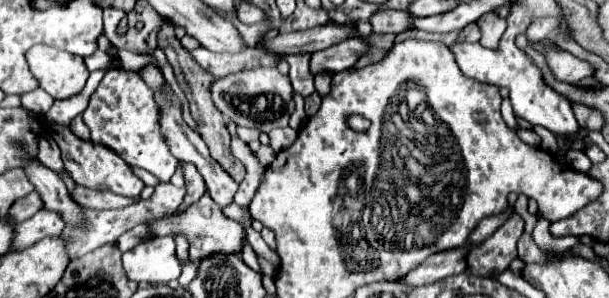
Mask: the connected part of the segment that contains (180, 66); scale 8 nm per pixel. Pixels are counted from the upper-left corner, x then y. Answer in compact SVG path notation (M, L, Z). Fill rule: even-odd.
M167 23L167 27L163 27L163 31L159 33L159 47L163 49L163 53L167 55L169 63L173 65L173 71L175 71L175 75L177 75L177 83L179 83L179 87L185 91L185 95L187 95L187 99L189 99L189 103L191 103L191 115L195 117L195 121L197 121L197 125L199 125L201 137L203 137L203 141L207 143L209 151L211 151L211 157L213 157L237 183L241 183L243 177L245 177L245 167L243 167L241 161L237 161L237 159L231 155L231 151L229 151L229 139L231 139L231 137L229 137L227 127L223 127L223 125L225 125L225 119L223 119L223 115L219 115L219 111L215 111L215 105L211 103L211 89L209 89L209 85L211 85L211 79L215 79L215 77L209 75L205 69L201 69L201 67L193 61L193 57L181 47L181 43L179 43L177 37L175 37L175 27L171 27L171 23Z

